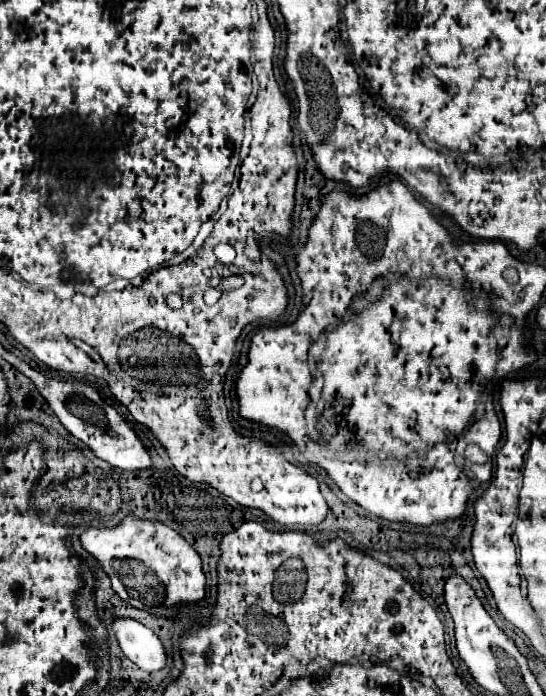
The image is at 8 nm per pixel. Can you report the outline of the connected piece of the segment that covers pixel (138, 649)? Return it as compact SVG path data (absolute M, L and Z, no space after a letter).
M114 617L112 627L122 653L140 669L154 673L166 665L166 651L152 629L128 617Z

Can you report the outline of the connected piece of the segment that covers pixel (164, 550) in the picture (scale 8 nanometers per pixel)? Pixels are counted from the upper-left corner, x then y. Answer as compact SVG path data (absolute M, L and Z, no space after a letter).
M128 515L118 523L116 527L86 527L84 535L80 535L82 547L102 565L104 573L112 581L112 589L130 605L150 611L150 613L160 613L162 607L174 605L174 603L194 603L204 597L204 585L206 577L202 573L200 557L194 551L194 547L172 527L160 523L160 521L148 521L140 519L136 515Z

